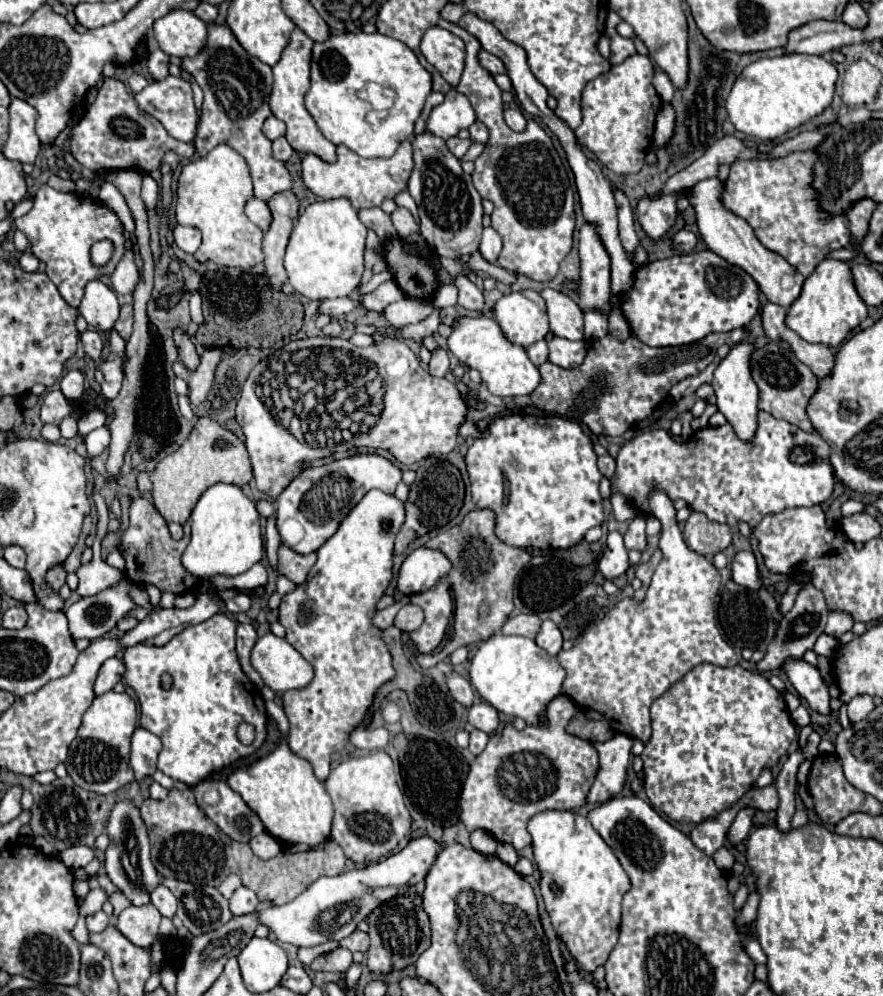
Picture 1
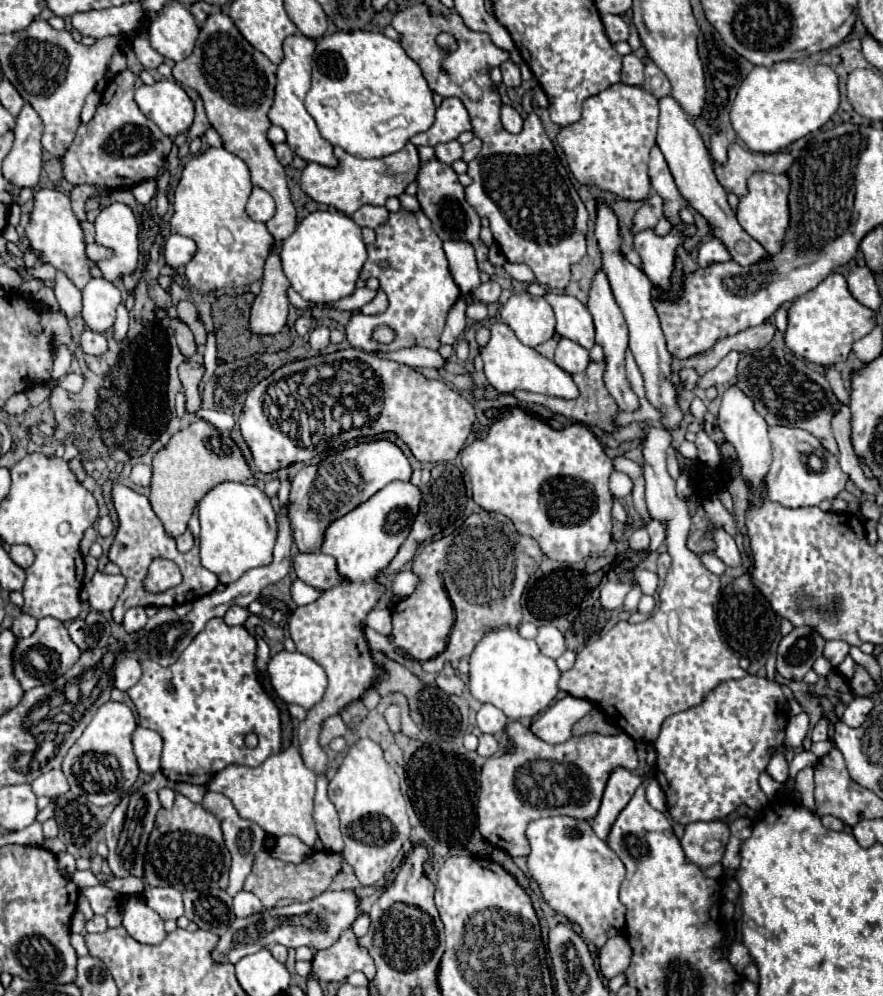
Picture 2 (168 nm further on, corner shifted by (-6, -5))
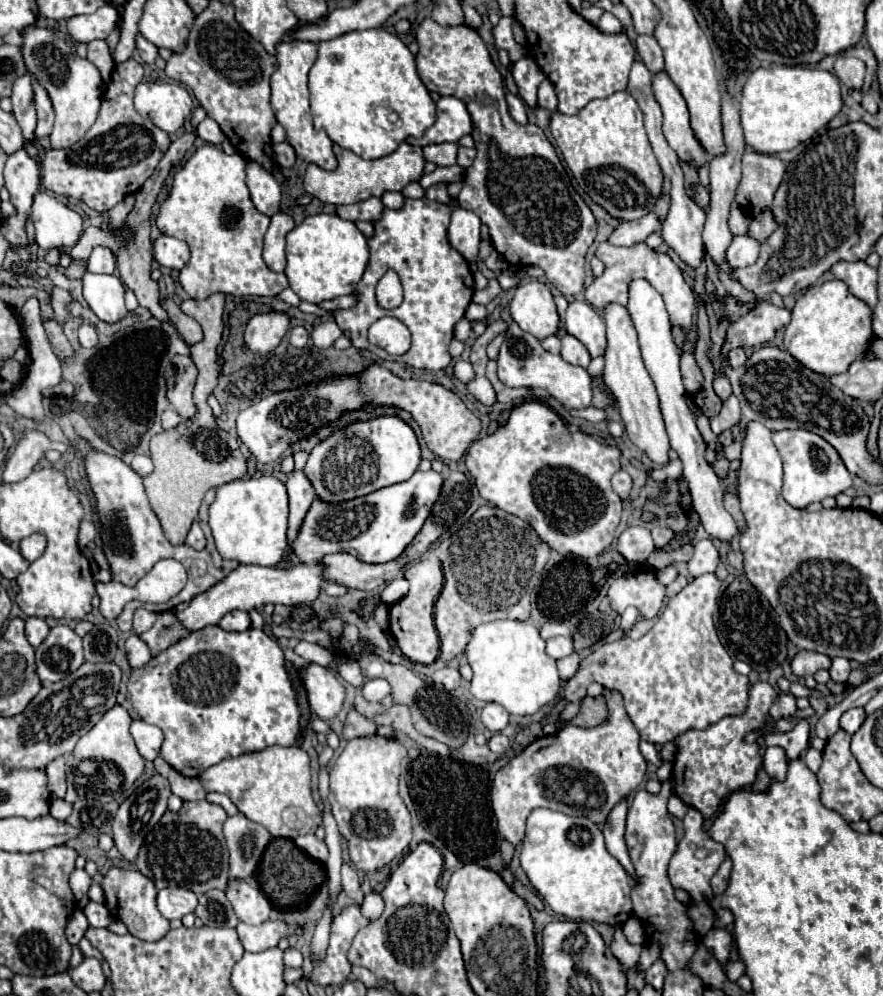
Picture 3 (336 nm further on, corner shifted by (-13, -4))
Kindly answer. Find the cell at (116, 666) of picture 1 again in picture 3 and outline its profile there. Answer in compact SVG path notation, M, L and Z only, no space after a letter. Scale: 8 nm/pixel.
M135 633L125 641L125 649L127 649L127 659L129 659L131 669L143 667L151 659L151 651L149 651L147 643L139 635L135 635Z

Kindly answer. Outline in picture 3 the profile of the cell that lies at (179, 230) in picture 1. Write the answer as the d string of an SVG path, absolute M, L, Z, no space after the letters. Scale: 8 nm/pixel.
M161 235L151 241L151 251L153 259L161 267L169 267L173 271L179 271L187 261L189 261L189 249L185 241L179 241L175 237Z

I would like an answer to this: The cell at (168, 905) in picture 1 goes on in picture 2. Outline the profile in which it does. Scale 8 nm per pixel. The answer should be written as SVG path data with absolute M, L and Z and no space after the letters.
M148 886L142 892L144 902L156 910L164 920L178 920L184 910L182 910L182 894L176 888L154 888Z

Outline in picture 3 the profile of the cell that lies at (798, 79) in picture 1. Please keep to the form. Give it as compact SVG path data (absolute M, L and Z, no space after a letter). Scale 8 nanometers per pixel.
M785 65L759 67L751 73L741 93L741 127L745 131L745 143L763 155L791 151L825 127L841 111L841 105L839 81L827 71Z

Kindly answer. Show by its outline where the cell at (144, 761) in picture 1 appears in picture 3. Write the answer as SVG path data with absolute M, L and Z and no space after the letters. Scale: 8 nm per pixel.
M135 719L131 723L131 735L137 743L137 749L139 753L147 759L147 761L153 761L157 755L159 755L159 749L161 749L161 743L163 743L163 733L159 727L155 725L149 725L141 719Z

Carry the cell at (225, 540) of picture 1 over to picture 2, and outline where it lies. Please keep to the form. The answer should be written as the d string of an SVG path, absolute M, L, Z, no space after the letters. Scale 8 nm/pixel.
M224 482L212 488L198 506L200 514L200 560L202 566L218 576L220 582L232 584L244 572L272 562L276 542L276 514L262 490L250 484Z

